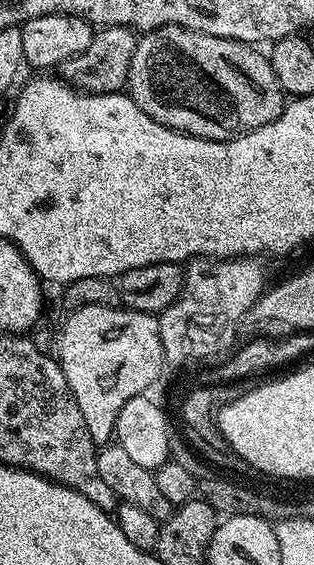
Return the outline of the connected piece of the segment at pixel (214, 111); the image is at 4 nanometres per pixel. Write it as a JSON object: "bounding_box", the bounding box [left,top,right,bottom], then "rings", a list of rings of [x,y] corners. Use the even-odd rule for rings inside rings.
{"bounding_box":[127,27,287,139],"rings":[[[157,27],[138,38],[135,53],[131,53],[127,94],[143,113],[171,129],[200,139],[232,139],[273,123],[285,109],[287,96],[281,90],[273,67],[256,46],[224,39],[186,27]]]}

